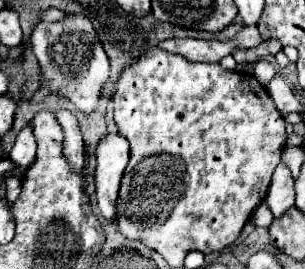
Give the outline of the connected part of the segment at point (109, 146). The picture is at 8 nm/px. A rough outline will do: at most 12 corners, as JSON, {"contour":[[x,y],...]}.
{"contour":[[118,132],[96,148],[96,200],[114,220],[120,178],[128,164],[128,140]]}

